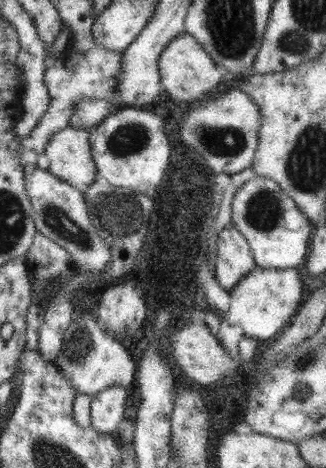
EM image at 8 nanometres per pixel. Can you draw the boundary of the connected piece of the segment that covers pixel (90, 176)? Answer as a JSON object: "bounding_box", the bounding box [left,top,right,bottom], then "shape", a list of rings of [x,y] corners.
{"bounding_box":[45,126,98,192],"shape":[[[65,126],[61,131],[54,133],[47,142],[45,154],[48,157],[48,171],[70,186],[84,192],[87,186],[98,179],[97,168],[91,159],[91,146],[88,129]]]}

